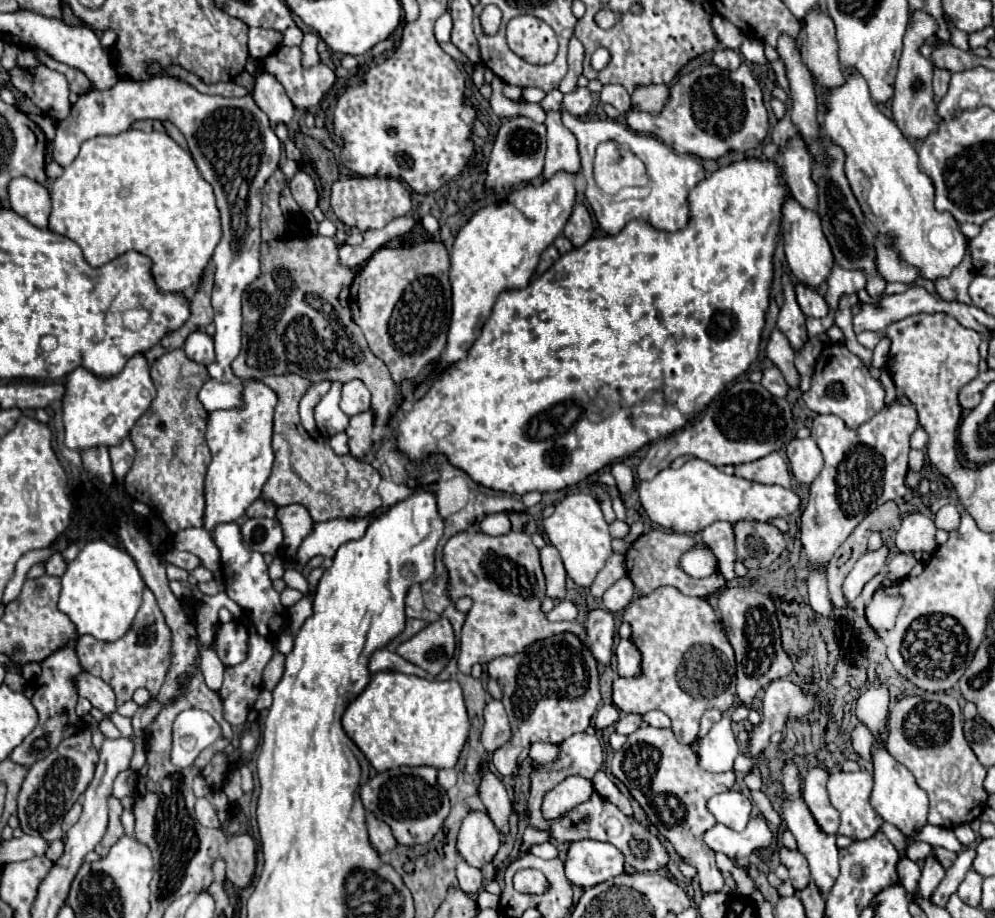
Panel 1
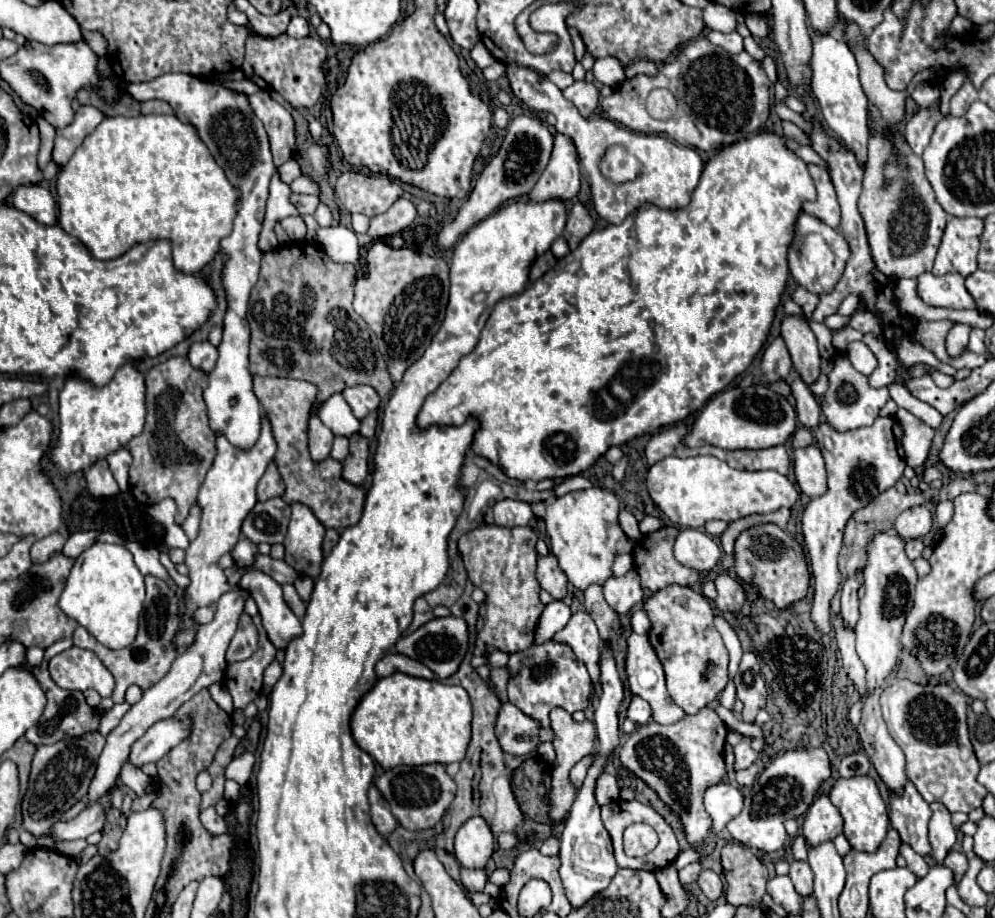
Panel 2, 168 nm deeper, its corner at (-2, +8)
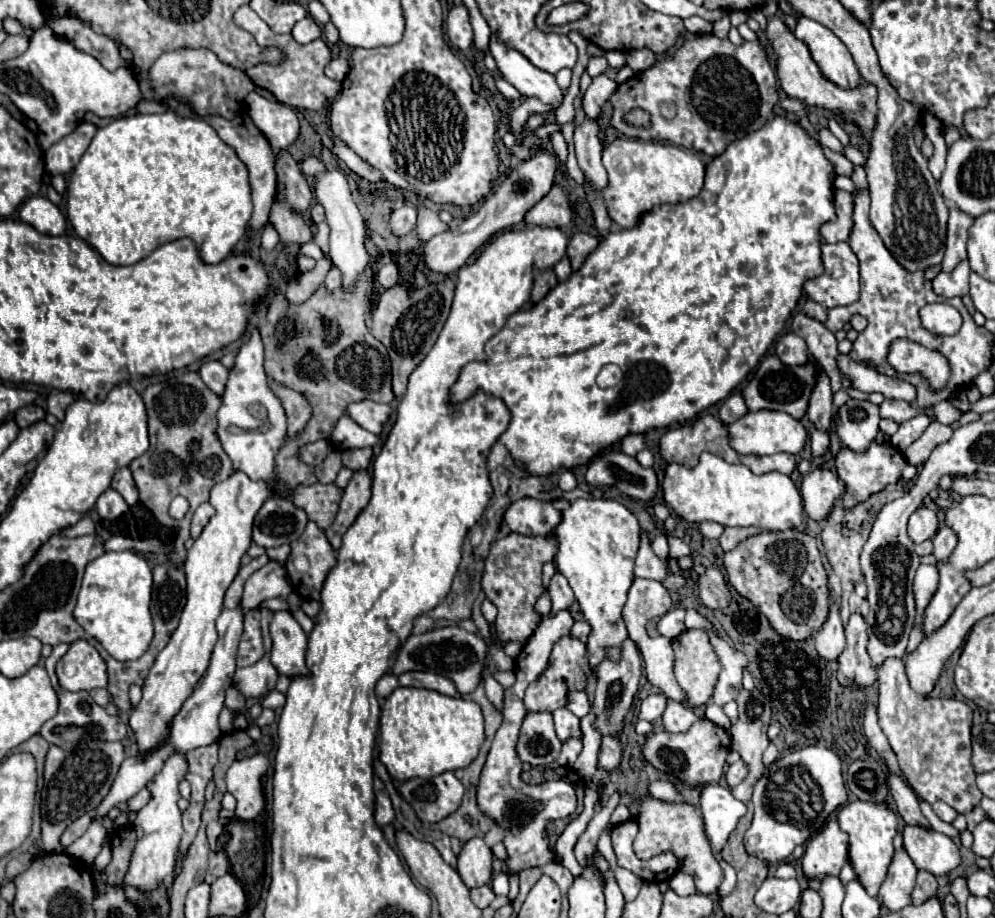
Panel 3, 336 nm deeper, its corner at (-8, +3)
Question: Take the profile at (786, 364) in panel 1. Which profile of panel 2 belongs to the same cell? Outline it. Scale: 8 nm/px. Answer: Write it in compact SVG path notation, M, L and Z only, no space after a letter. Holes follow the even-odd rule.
M795 373L795 379L789 383L791 387L791 393L795 397L795 409L797 409L797 417L799 421L809 427L809 429L815 429L821 421L821 407L815 399L815 395L809 391L807 383L799 377L799 373Z

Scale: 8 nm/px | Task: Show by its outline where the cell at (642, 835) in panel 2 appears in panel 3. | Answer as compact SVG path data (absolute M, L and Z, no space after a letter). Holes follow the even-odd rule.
M647 794L637 800L635 822L639 826L639 832L635 836L633 848L641 860L649 860L665 852L673 852L679 860L679 868L683 872L691 872L695 886L701 894L717 892L723 880L723 870L711 852L711 844L709 844L709 838L705 836L705 824L701 820L701 812L695 806L685 804L685 802L681 804L665 802L665 800L657 800Z

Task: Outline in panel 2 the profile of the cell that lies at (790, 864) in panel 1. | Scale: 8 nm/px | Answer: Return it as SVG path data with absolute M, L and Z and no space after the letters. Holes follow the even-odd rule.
M793 861L789 877L795 883L795 889L801 897L807 897L813 893L813 871L807 861Z

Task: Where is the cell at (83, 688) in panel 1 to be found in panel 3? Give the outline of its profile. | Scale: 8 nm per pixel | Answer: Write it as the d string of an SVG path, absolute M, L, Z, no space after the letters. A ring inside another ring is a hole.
M85 638L75 640L57 664L57 676L65 690L93 690L107 686L107 668L99 652Z

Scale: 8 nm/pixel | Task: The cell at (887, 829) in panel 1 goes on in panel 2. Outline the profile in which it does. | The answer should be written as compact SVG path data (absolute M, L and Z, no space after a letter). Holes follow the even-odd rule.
M901 843L901 855L905 857L905 861L907 861L907 867L921 879L921 877L925 877L927 875L927 871L929 871L929 865L927 865L927 861L921 857L921 855L917 855L913 849L911 849L911 845L909 843Z

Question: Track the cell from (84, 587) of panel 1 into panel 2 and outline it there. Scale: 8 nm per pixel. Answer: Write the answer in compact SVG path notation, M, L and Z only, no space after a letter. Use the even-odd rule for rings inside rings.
M93 543L73 563L59 607L79 625L83 625L99 643L109 649L123 649L137 635L137 621L143 609L143 575L133 563L133 555L115 543Z

